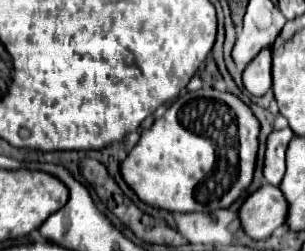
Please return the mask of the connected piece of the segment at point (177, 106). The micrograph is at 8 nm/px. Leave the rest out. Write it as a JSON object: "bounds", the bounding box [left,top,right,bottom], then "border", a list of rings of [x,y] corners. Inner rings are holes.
{"bounds":[121,87,259,213],"border":[[[205,87],[195,93],[181,93],[163,113],[163,117],[159,117],[151,129],[141,133],[139,143],[121,163],[121,173],[137,197],[149,205],[157,205],[173,213],[215,211],[221,207],[231,207],[249,189],[255,173],[257,151],[259,121],[253,111],[237,95]],[[205,179],[213,179],[217,185],[201,185]]]}

